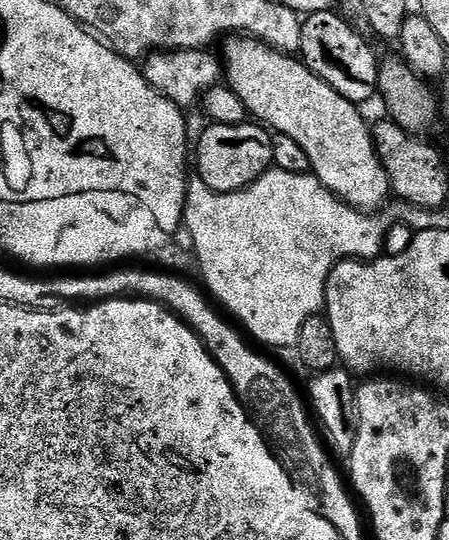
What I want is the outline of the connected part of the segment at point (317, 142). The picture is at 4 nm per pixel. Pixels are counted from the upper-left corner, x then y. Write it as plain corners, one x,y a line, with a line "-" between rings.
228,38
223,41
222,74
226,84
246,104
249,115
259,125
269,131
291,136
310,156
311,173
330,192
356,209
376,210
387,198
390,198
390,183
386,176
386,168
382,168
382,160
378,160
378,152
374,148
372,126
360,115
361,107
355,102
346,100
326,80
318,77
299,57
278,53
270,49
264,42
249,38

